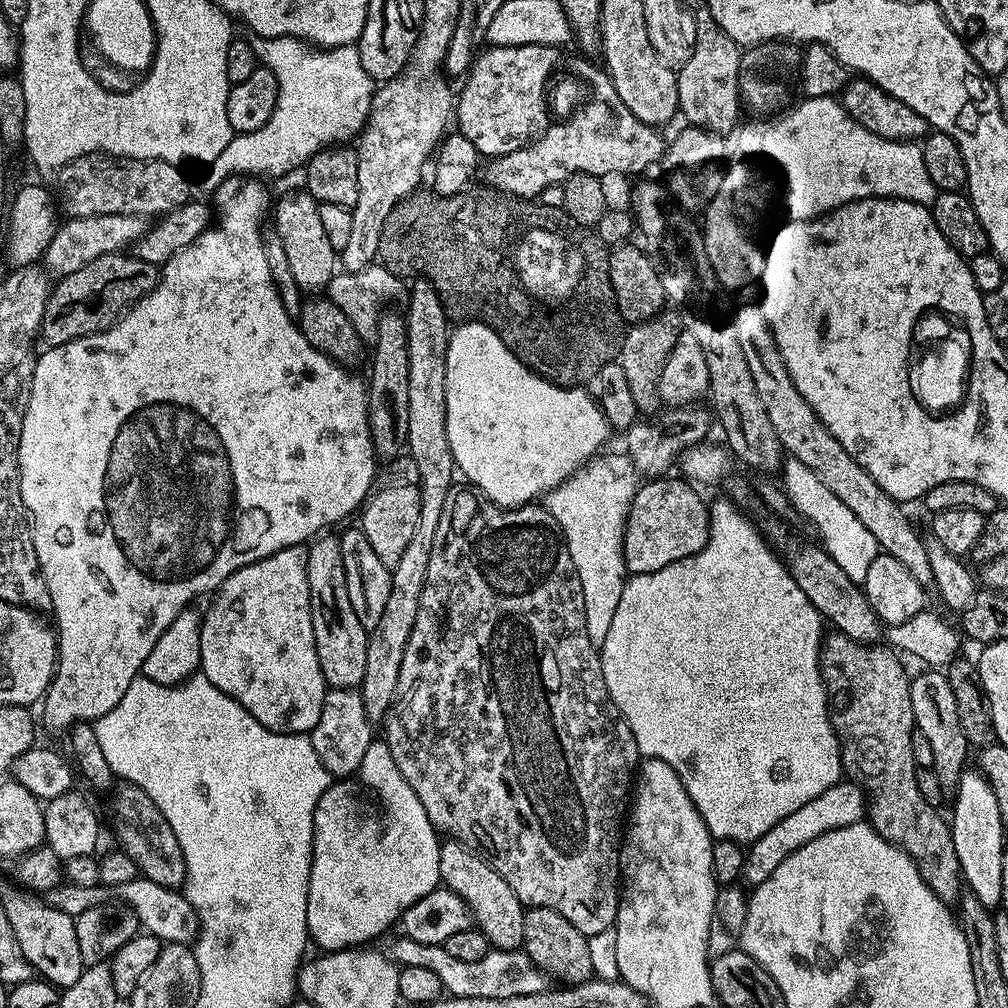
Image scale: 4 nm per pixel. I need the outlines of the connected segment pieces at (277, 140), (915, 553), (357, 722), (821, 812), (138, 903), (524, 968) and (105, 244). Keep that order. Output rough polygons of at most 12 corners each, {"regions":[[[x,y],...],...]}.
{"regions":[[[253,35],[278,78],[270,122],[207,165],[284,176],[368,123],[359,47]],[[759,303],[738,346],[785,453],[925,590],[925,539],[802,398]],[[329,689],[309,736],[324,771],[348,778],[374,733],[357,689]],[[841,780],[781,815],[745,853],[743,885],[764,884],[806,842],[852,828],[867,793]],[[141,876],[118,885],[50,888],[73,918],[115,898],[163,943],[199,935],[197,911],[177,889]],[[403,934],[384,946],[401,967],[438,975],[451,996],[538,993],[544,973],[521,949],[476,962]],[[142,216],[65,219],[42,264],[59,278],[144,237]]]}

